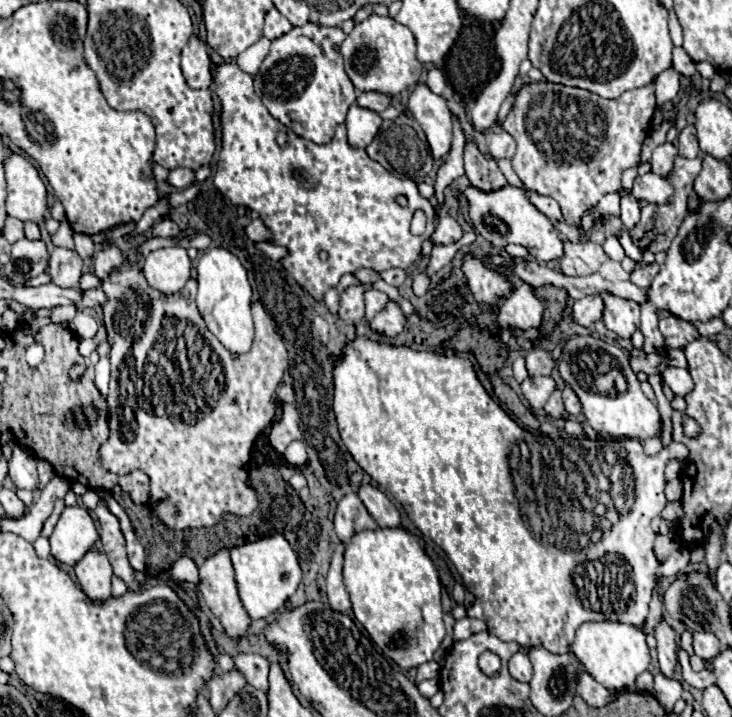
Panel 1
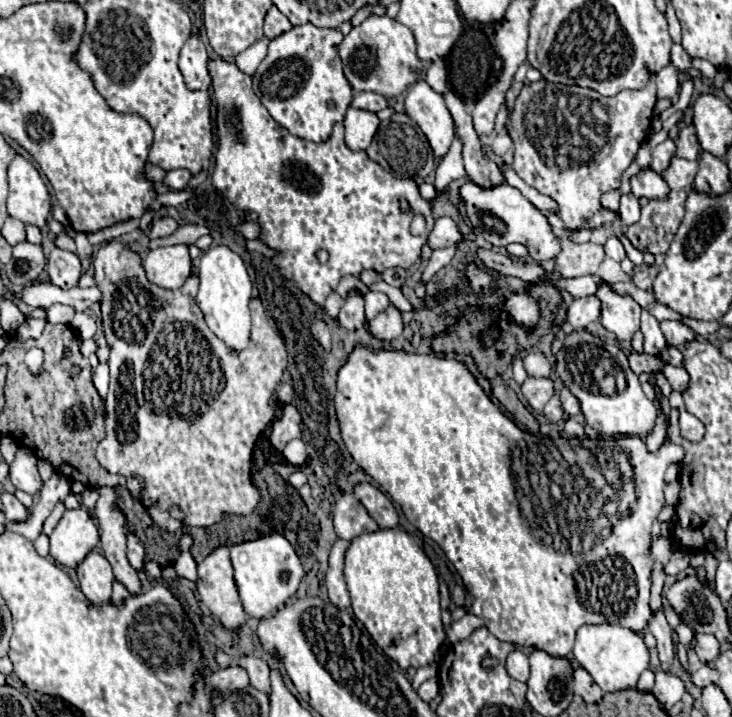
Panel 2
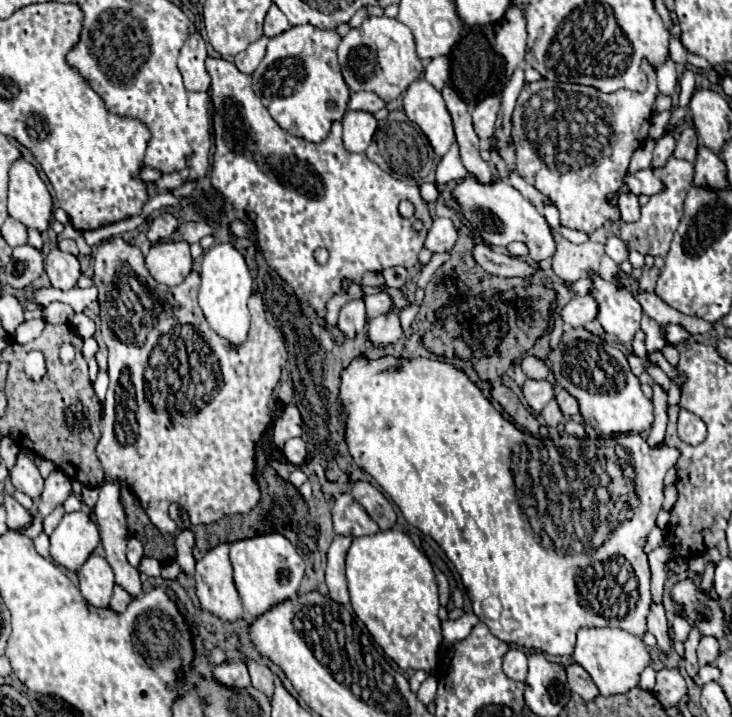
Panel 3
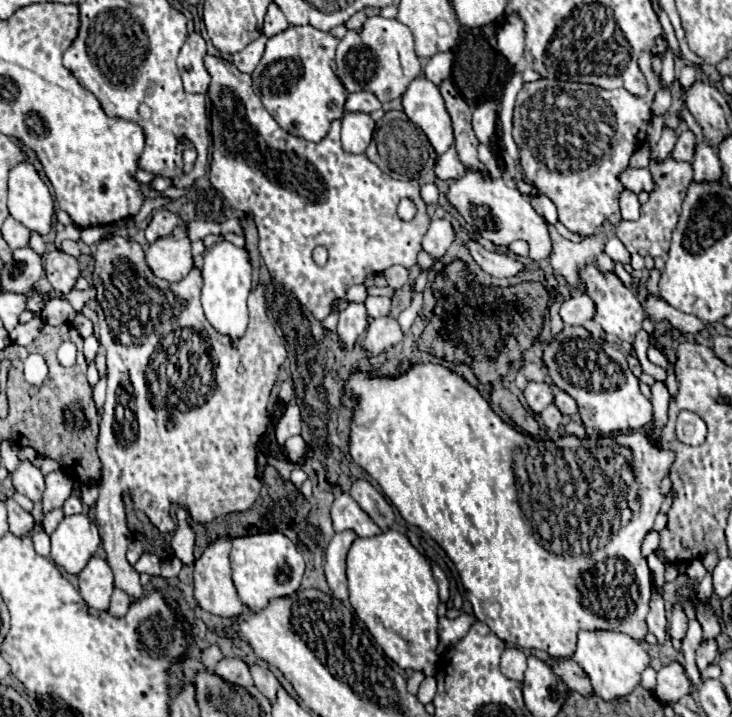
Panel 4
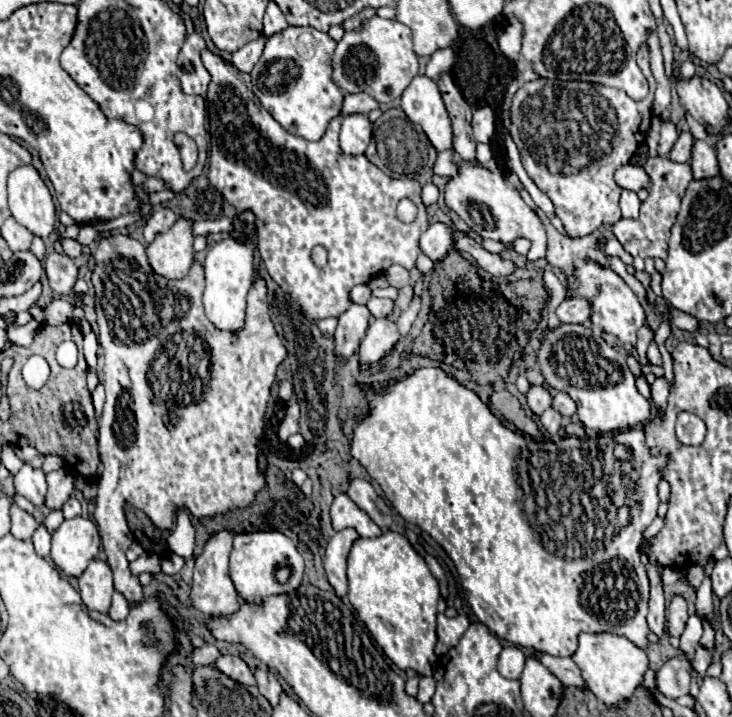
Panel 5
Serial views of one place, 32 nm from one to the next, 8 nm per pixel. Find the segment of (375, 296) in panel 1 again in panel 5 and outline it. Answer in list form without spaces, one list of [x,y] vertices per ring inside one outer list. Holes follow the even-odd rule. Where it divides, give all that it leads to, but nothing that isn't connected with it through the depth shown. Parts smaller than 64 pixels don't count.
[[[370,298],[370,302],[366,304],[370,314],[374,318],[386,318],[392,314],[394,310],[394,300],[386,300],[386,298]]]

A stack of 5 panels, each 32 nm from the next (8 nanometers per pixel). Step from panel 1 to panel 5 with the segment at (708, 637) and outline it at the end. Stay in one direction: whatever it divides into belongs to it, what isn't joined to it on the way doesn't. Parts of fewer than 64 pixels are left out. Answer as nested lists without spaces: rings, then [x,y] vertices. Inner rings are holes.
[[[698,646],[698,648],[696,648],[696,654],[694,654],[694,660],[692,660],[692,666],[694,666],[694,670],[696,670],[696,674],[698,674],[700,678],[706,676],[706,670],[708,670],[710,662],[712,662],[710,652]]]

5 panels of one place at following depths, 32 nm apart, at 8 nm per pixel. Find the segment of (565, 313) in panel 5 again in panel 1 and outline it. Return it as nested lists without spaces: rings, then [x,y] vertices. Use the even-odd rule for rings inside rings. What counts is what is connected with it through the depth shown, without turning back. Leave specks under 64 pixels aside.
[[[594,294],[594,296],[586,296],[582,300],[576,300],[574,306],[572,306],[572,310],[570,310],[570,316],[572,316],[574,324],[590,326],[596,320],[600,320],[602,310],[604,310],[604,304],[602,304],[600,296]]]

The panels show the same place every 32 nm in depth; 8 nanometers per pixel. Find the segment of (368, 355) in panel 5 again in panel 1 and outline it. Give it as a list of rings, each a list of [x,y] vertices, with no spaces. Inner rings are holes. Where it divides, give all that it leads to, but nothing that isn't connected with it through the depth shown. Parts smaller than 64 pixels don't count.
[[[388,302],[388,306],[380,314],[376,314],[376,318],[370,322],[370,328],[382,336],[394,338],[402,332],[404,324],[406,324],[406,318],[404,318],[400,306],[394,302]]]

